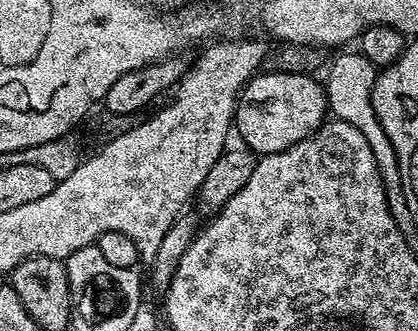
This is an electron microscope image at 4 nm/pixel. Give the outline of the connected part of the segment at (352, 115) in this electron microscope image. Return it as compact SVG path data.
M347 50L339 53L344 55L337 56L327 71L327 79L325 78L327 109L334 118L353 125L353 129L358 129L364 135L369 149L373 149L373 161L377 161L381 181L387 185L391 183L391 175L392 179L398 176L399 162L389 137L385 137L385 129L381 129L381 121L377 121L377 113L373 113L373 85L377 69L364 55L360 55L358 50Z

